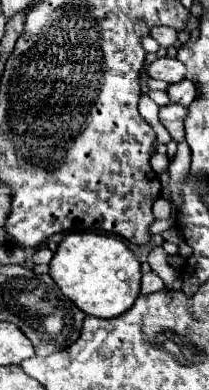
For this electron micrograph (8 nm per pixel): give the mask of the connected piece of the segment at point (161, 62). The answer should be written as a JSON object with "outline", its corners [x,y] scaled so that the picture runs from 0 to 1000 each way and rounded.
{"outline":[[[770,144],[751,149],[713,174],[703,174],[703,190],[722,200],[751,200],[751,205],[780,205],[799,215],[837,215],[856,205],[885,200],[885,164],[866,164],[866,154],[847,149],[809,149],[809,144]]]}

